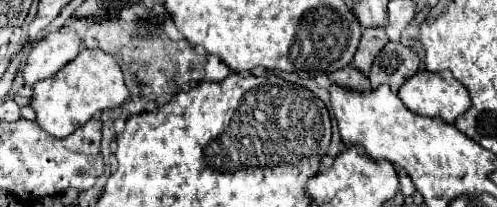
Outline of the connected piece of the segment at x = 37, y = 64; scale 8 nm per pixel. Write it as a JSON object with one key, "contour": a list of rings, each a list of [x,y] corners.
{"contour":[[[53,31],[45,35],[27,57],[27,65],[23,69],[25,85],[31,87],[41,79],[53,77],[61,67],[77,57],[81,43],[81,37],[75,33]]]}

